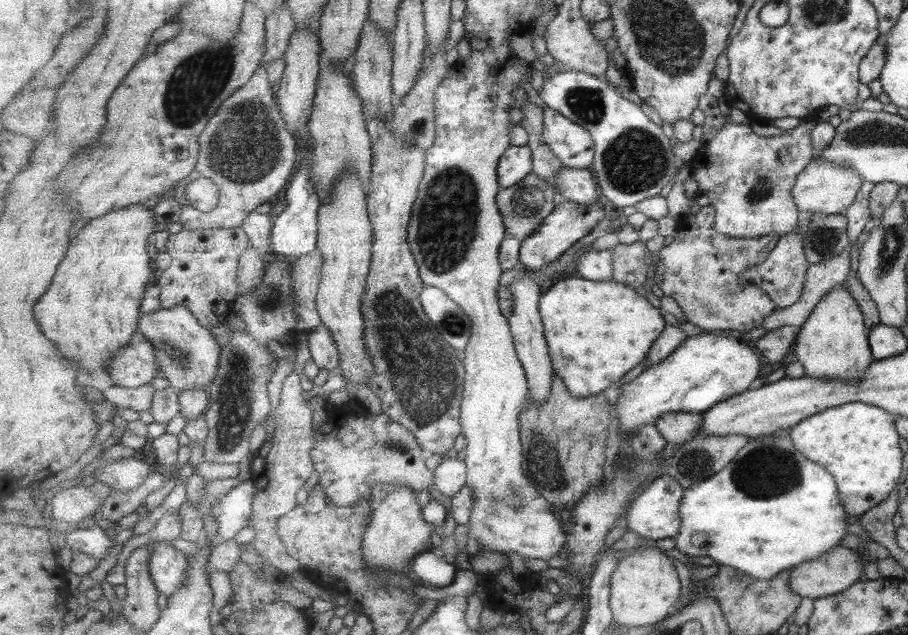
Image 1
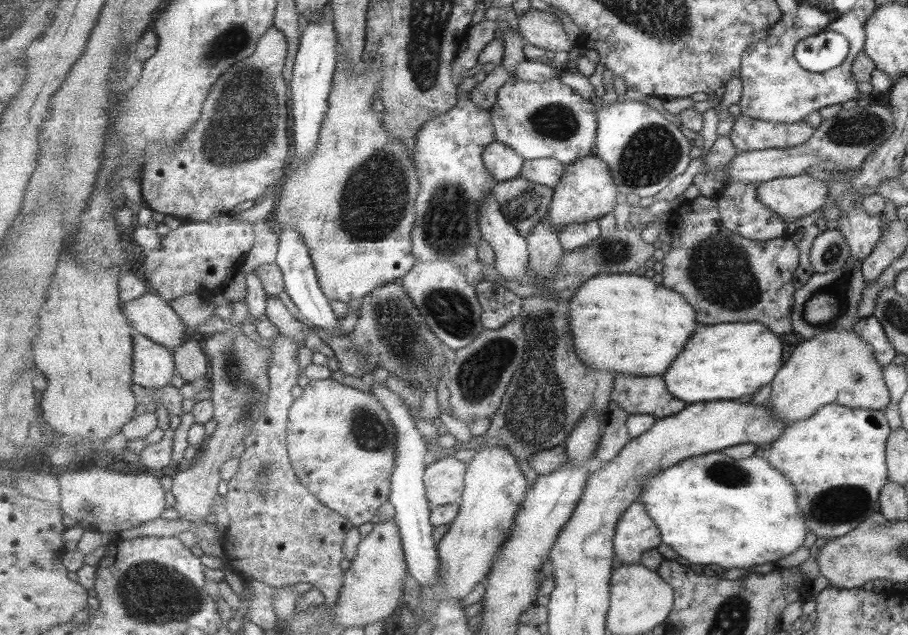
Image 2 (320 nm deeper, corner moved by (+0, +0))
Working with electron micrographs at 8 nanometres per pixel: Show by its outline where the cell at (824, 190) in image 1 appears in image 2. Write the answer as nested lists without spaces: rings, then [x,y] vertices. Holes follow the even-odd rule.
[[[799,174],[761,183],[758,198],[787,224],[817,212],[828,202],[828,190],[827,182]]]

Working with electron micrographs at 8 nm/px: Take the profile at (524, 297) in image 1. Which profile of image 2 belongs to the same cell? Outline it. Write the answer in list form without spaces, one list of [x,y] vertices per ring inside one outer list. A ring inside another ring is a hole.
[[[493,193],[480,202],[480,227],[482,238],[496,252],[496,267],[504,281],[513,282],[529,272],[530,252],[528,239],[501,212]]]

